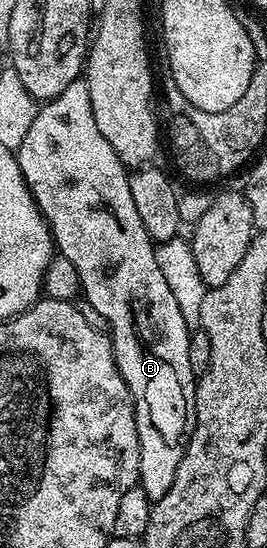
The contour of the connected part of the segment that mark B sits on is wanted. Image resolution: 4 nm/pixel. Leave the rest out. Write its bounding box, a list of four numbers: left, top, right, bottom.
[18,77,197,503]

